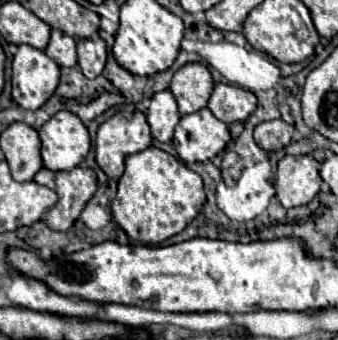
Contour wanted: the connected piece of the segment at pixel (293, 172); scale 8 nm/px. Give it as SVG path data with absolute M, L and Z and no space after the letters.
M286 155L278 161L276 171L276 197L282 207L308 205L322 187L322 177L318 175L318 161L310 155Z

